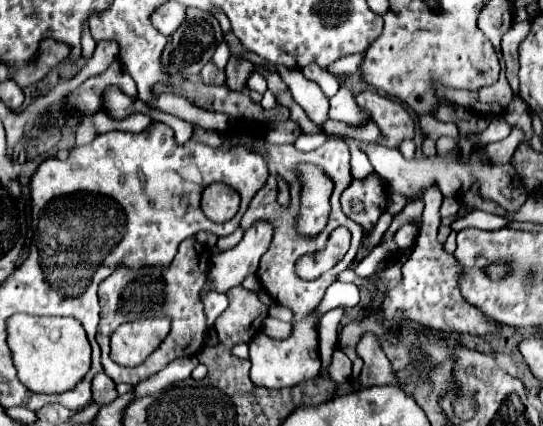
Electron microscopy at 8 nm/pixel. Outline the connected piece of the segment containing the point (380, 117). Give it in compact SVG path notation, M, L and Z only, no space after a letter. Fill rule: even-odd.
M363 91L357 95L357 105L381 129L379 145L399 149L401 141L415 137L415 121L401 103L373 91Z

